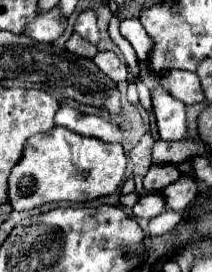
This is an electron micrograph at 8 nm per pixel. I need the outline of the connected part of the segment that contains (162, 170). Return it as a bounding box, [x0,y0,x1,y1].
[143,165,179,191]

